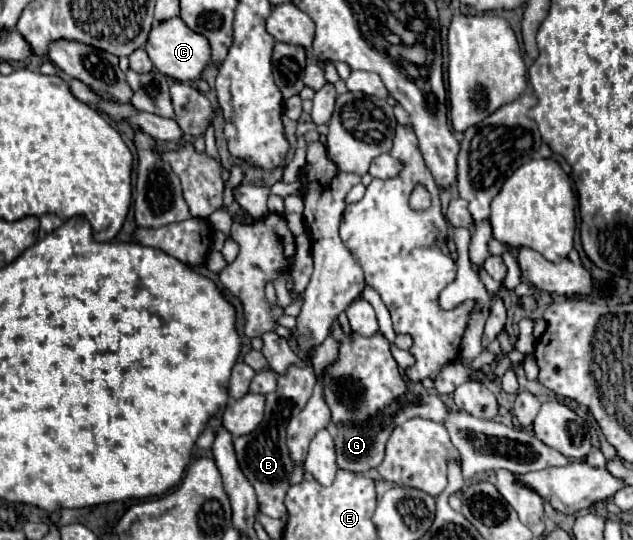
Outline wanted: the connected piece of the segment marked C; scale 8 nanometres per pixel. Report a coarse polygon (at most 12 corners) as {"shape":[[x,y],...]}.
{"shape":[[182,18],[154,26],[144,50],[168,78],[196,80],[210,44]]}

